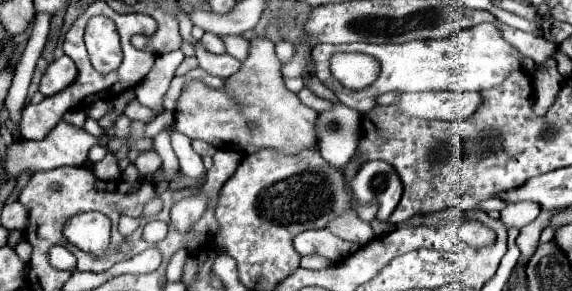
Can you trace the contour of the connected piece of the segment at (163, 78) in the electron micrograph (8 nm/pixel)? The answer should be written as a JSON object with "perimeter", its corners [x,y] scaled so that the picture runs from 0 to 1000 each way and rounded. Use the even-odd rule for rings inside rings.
{"perimeter":[[[315,168],[292,186],[274,192],[271,227],[264,234],[264,247],[250,268],[250,289],[243,282],[236,296],[240,316],[240,344],[250,364],[260,364],[267,378],[274,378],[278,392],[285,385],[285,323],[295,302],[299,268],[306,261],[309,227],[320,213],[323,189]]]}

